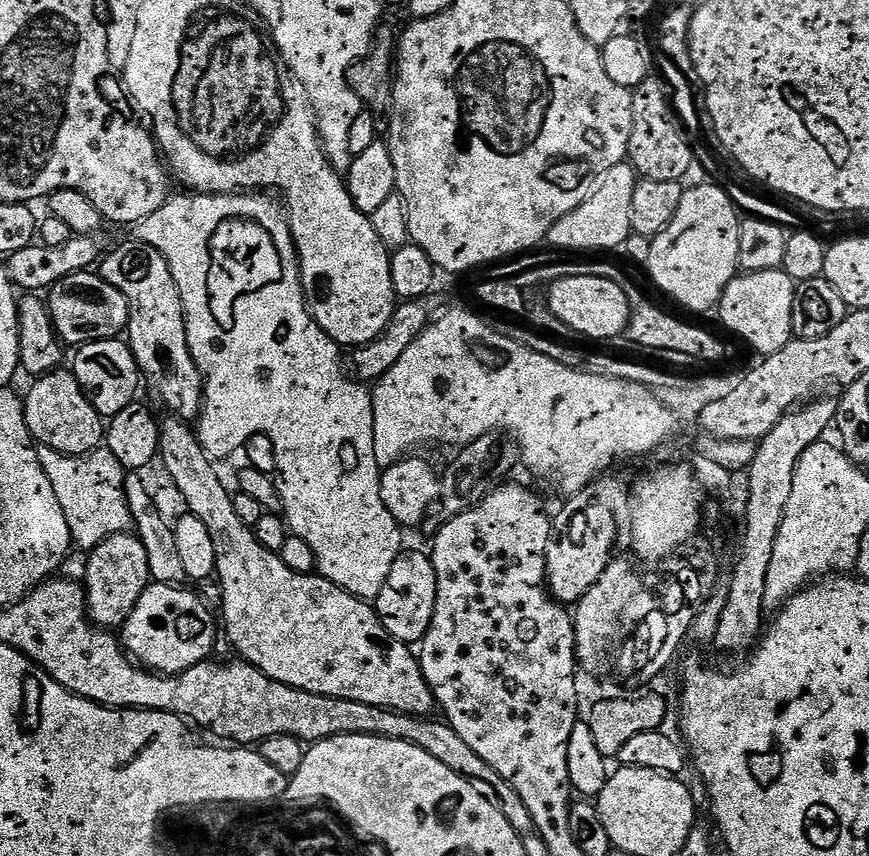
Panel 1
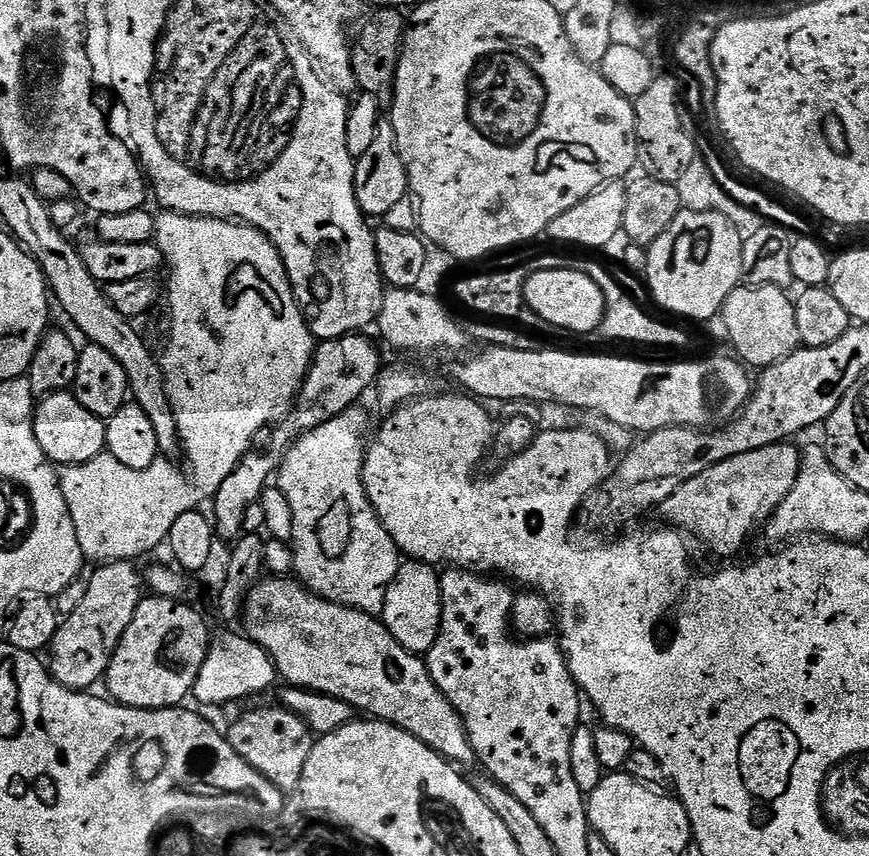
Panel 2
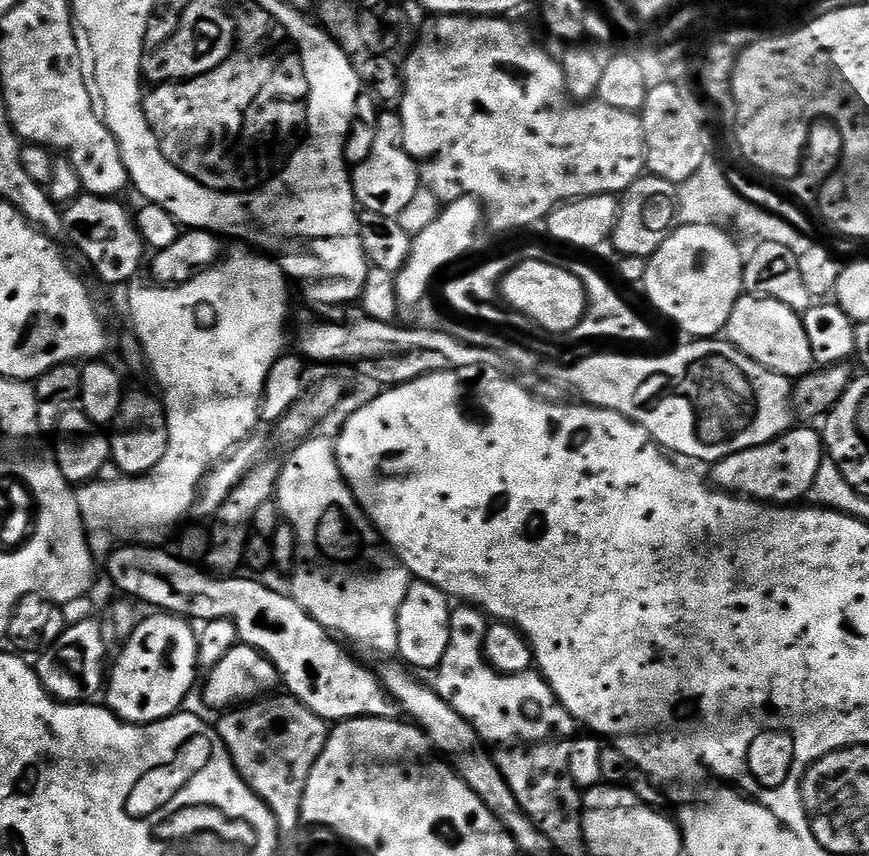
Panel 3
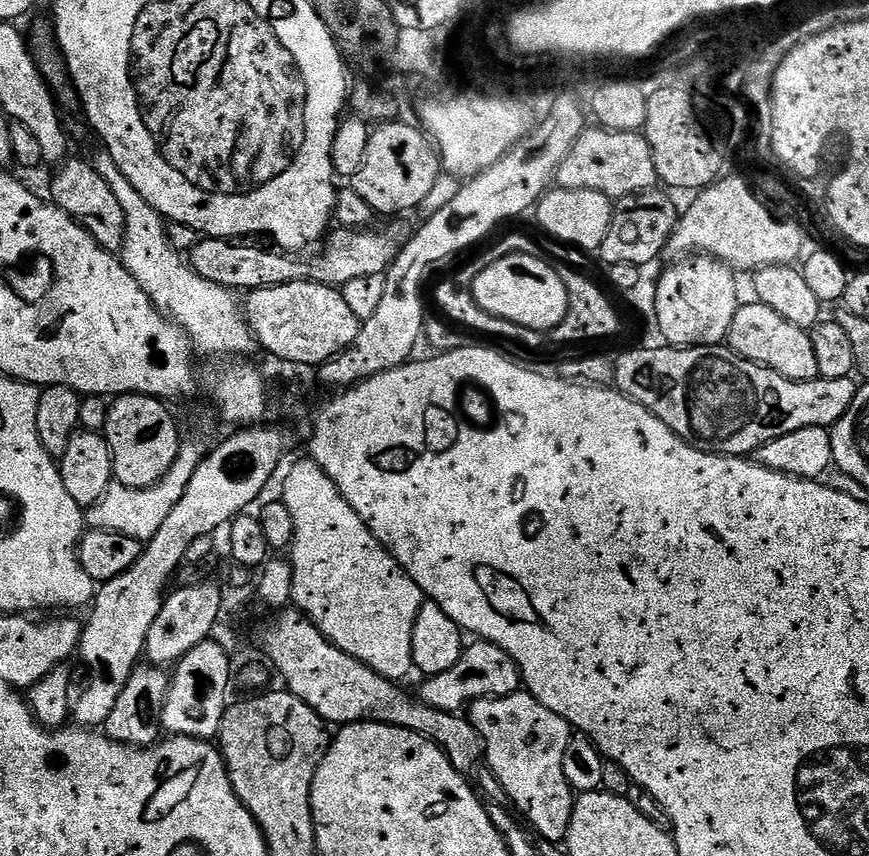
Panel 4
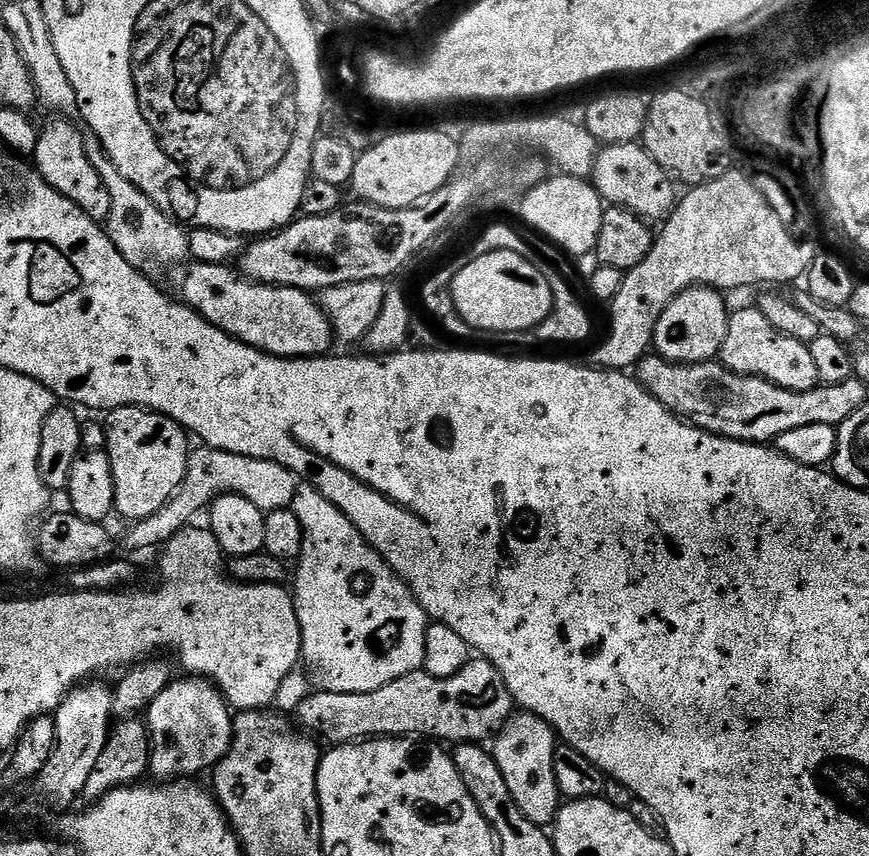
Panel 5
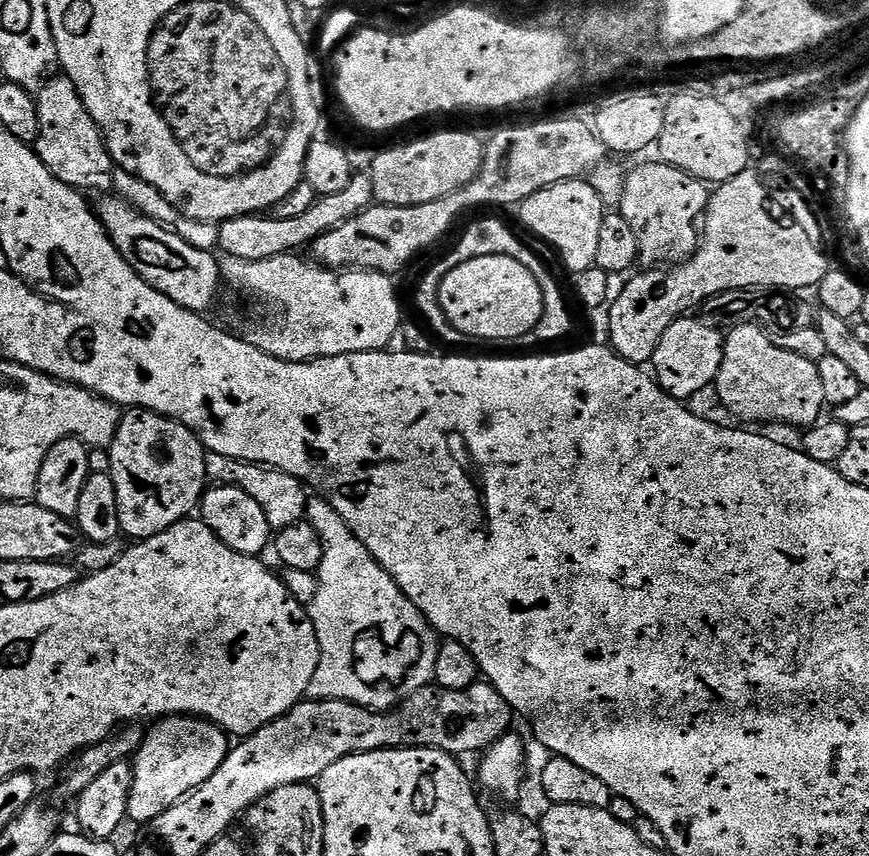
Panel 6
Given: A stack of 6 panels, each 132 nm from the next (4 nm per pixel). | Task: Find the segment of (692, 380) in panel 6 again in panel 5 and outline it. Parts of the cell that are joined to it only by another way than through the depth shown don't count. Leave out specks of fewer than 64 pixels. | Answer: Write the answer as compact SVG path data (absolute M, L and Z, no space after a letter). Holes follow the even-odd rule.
M712 287L690 288L678 294L658 318L654 348L659 356L674 364L707 364L715 361L722 342L726 342L730 315L730 308L724 305L723 298Z

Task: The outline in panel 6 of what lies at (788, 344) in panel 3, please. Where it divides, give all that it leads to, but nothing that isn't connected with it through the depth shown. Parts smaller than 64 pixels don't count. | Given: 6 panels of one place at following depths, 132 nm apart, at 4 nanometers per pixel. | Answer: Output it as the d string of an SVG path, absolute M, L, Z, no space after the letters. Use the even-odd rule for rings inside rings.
M740 324L731 333L730 331L724 338L724 353L722 354L722 366L716 375L716 382L714 385L714 392L720 395L720 400L724 403L724 408L728 412L733 412L740 420L749 420L749 425L760 426L756 424L793 424L797 430L803 430L819 421L822 413L820 411L826 408L824 403L824 395L822 394L822 377L818 374L818 366L815 360L810 358L802 358L802 354L790 354L790 350L782 350L782 346L778 346L775 339L770 335L767 336L762 329L756 324Z

